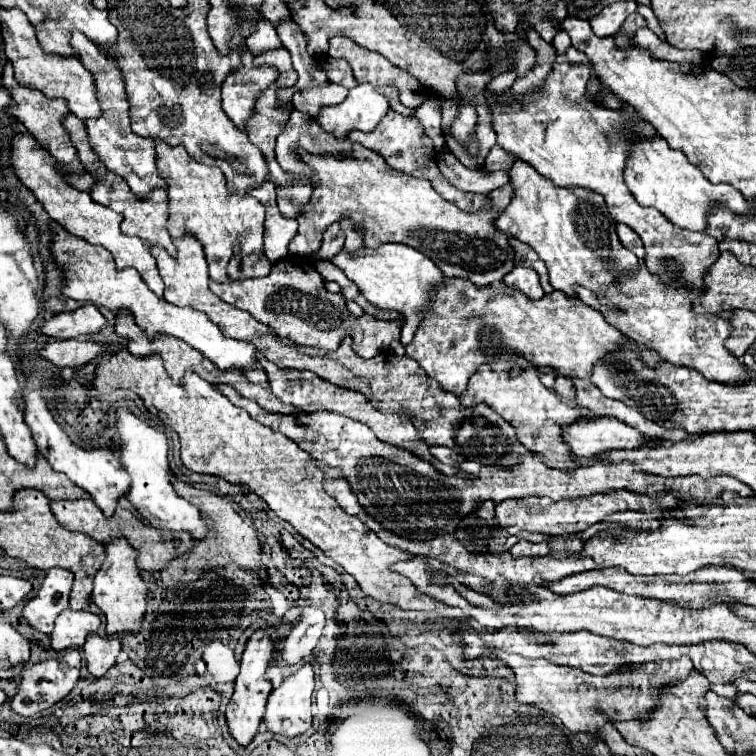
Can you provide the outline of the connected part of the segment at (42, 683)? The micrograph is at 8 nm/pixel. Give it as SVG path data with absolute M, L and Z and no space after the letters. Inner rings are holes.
M67 650L59 658L45 660L45 662L31 666L29 670L23 672L17 694L9 702L13 712L19 714L19 716L35 716L41 710L47 710L53 704L61 702L75 688L75 684L79 680L79 670L81 670L81 656L79 656L77 650Z

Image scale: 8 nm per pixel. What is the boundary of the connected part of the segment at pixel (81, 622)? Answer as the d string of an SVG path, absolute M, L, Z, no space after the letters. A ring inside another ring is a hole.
M65 610L55 620L55 630L51 634L51 648L53 650L67 650L67 648L81 648L85 644L87 634L97 632L101 620L97 614L91 612L73 612Z

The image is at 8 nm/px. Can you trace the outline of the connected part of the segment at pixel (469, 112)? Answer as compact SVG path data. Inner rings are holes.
M461 106L461 112L457 116L457 120L451 126L451 134L457 140L467 140L469 134L475 132L475 122L477 122L477 114L473 106Z

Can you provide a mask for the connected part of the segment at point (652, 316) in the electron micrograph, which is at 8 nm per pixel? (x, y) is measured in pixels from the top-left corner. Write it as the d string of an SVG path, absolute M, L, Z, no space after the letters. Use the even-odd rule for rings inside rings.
M641 264L635 274L625 272L625 276L619 276L611 288L603 290L603 296L609 298L611 306L619 310L615 316L605 316L605 320L637 346L657 352L661 360L669 364L695 368L707 380L717 380L721 384L741 384L747 378L745 366L723 346L725 338L731 334L729 320L707 312L693 312L691 304L695 300L695 290L685 288L689 296L683 296L681 292L683 290L679 288L677 294L675 288L657 280L657 276Z

